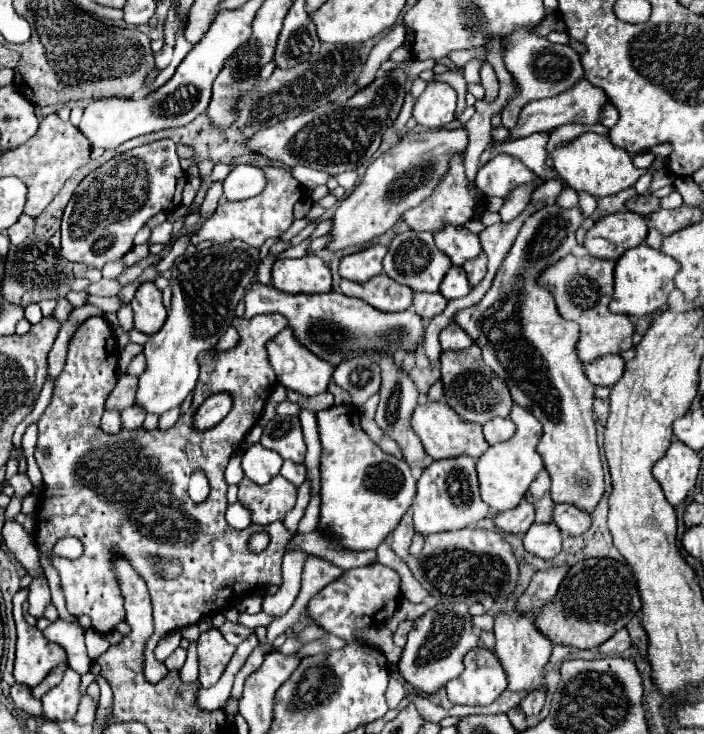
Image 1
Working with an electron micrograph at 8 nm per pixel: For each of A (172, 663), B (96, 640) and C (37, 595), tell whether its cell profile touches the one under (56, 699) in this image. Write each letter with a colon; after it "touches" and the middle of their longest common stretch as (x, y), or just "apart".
A: apart
B: apart
C: apart

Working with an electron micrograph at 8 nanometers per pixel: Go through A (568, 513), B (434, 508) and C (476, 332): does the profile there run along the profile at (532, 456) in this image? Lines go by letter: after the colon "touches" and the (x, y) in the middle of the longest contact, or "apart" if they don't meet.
A: apart
B: touches (478, 485)
C: touches (541, 427)

